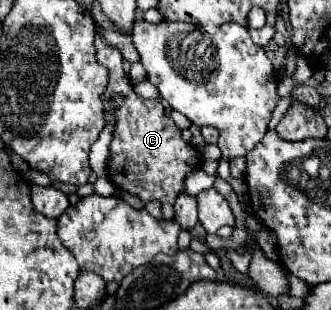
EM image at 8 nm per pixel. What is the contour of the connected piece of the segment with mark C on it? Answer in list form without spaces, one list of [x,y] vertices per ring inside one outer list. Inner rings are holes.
[[[99,34],[95,46],[97,46],[97,60],[111,72],[109,86],[105,90],[105,110],[107,110],[105,118],[107,122],[115,120],[115,132],[113,132],[111,154],[109,154],[109,178],[121,190],[139,196],[143,202],[159,200],[163,218],[173,218],[173,202],[181,192],[185,176],[199,168],[201,162],[199,154],[191,144],[183,142],[181,130],[175,126],[171,118],[165,116],[161,102],[145,100],[133,92],[129,78],[123,76],[121,52],[105,44]],[[113,94],[125,96],[123,106],[117,110],[111,106]]]

